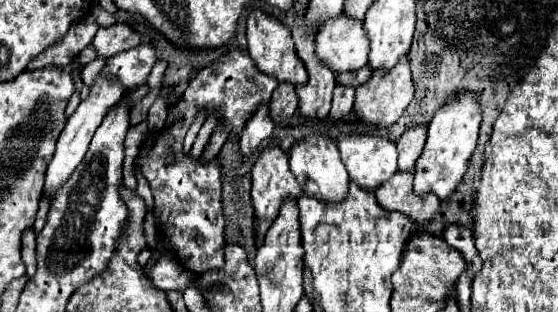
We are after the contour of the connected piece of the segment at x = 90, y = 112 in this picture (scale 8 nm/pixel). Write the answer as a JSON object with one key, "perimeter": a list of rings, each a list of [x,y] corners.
{"perimeter":[[[101,73],[95,77],[95,83],[91,87],[91,95],[79,103],[79,107],[75,109],[75,113],[69,117],[63,133],[59,135],[59,141],[57,141],[57,149],[55,149],[55,155],[47,167],[47,173],[45,173],[45,187],[43,187],[43,195],[53,201],[55,193],[59,191],[59,185],[63,185],[67,179],[71,179],[71,173],[81,165],[85,153],[87,153],[87,145],[91,143],[91,137],[95,133],[95,129],[99,127],[99,121],[103,121],[107,109],[111,109],[111,105],[115,105],[119,99],[123,97],[123,89],[119,87],[119,83],[115,85],[111,79],[103,77]]]}

